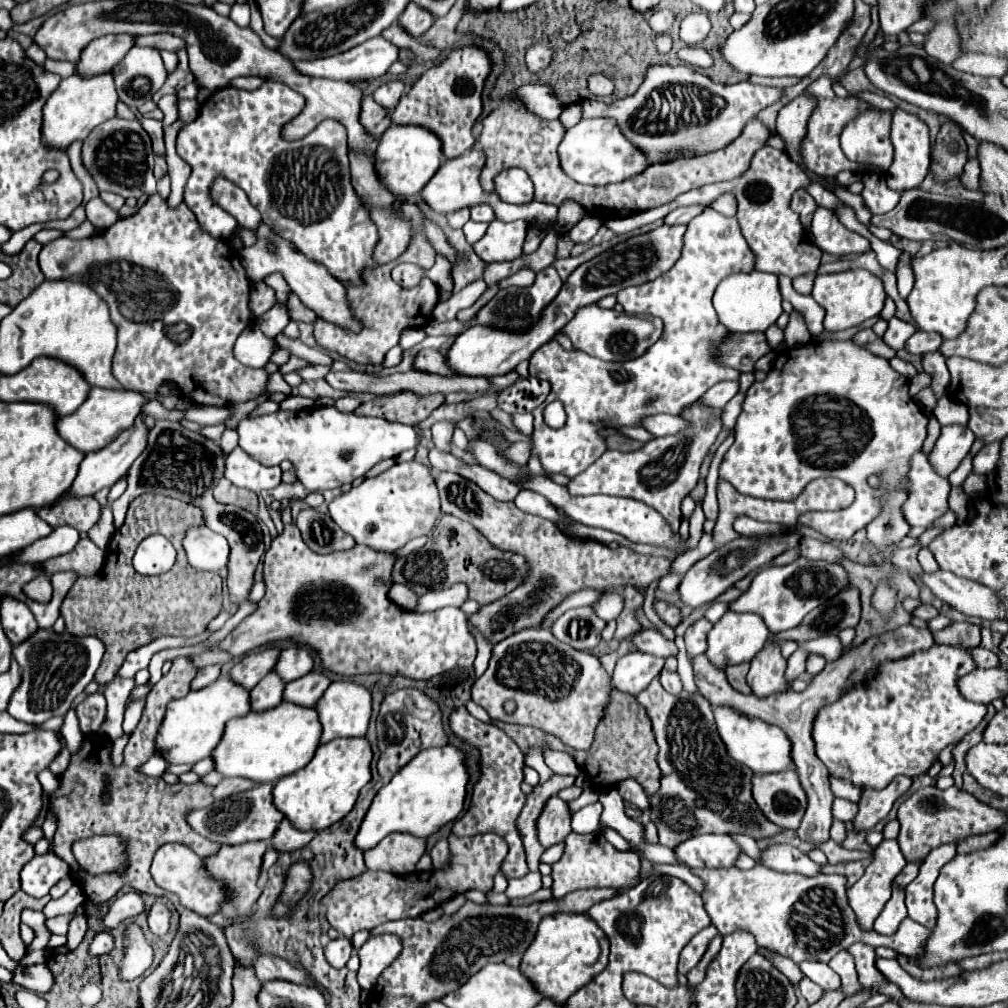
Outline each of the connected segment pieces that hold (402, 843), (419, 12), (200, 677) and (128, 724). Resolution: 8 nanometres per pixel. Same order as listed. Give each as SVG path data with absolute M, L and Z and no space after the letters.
M391 833L379 845L365 851L365 865L371 871L389 871L395 875L415 873L415 865L425 853L427 839L407 833Z
M409 3L407 9L401 13L401 17L399 17L397 23L399 23L405 31L413 33L415 39L419 39L419 37L433 25L433 21L435 21L435 17L433 17L429 11L417 7L415 3Z
M211 665L211 667L205 667L205 669L197 671L197 675L195 675L193 683L191 683L191 689L197 691L197 689L203 689L203 687L211 685L213 681L217 681L219 671L221 671L221 665Z
M145 699L141 701L135 701L135 703L131 703L129 707L127 707L127 711L125 711L125 721L123 721L123 731L127 731L127 733L131 733L135 727L137 727L137 723L139 723L139 719L141 719L141 713L143 713L143 707L145 707Z

